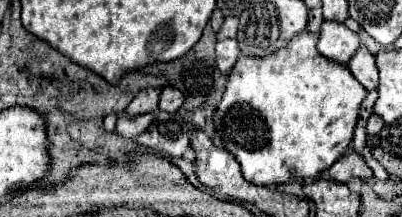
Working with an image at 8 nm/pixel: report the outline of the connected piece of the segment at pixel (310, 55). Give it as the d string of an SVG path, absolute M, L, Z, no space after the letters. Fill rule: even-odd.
M302 31L278 53L266 57L240 57L228 75L224 97L216 109L214 125L224 147L236 157L246 181L254 185L280 185L296 179L316 179L348 151L360 117L366 89L358 85L346 65L328 61L316 49L318 35Z

